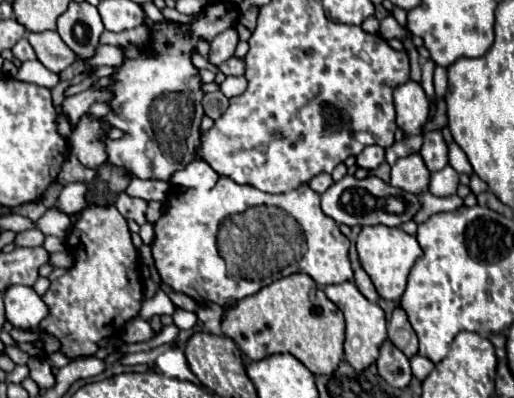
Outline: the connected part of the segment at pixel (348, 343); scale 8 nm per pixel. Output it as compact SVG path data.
M344 281L338 285L324 287L326 297L338 305L338 309L346 317L346 341L344 341L344 361L348 361L356 371L366 371L372 363L376 363L380 345L386 341L386 317L380 305L368 301L352 281Z

